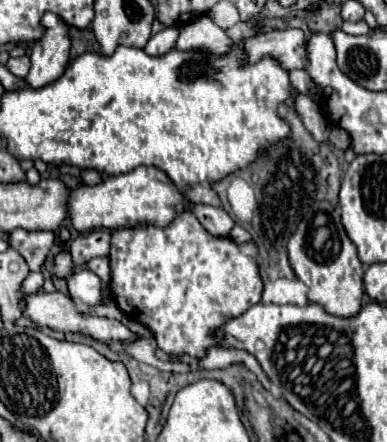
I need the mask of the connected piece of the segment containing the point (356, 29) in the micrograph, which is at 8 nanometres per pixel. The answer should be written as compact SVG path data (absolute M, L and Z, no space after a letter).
M360 21L360 23L344 23L342 31L350 33L350 35L366 35L366 33L370 33L370 27L364 21Z

